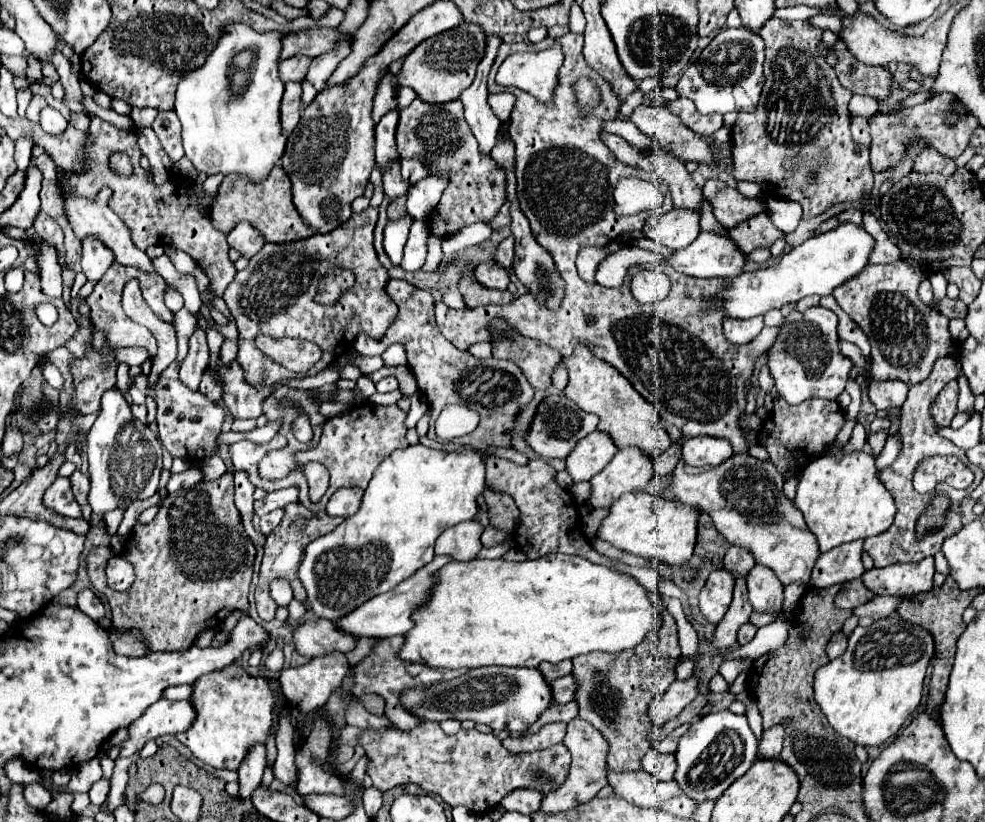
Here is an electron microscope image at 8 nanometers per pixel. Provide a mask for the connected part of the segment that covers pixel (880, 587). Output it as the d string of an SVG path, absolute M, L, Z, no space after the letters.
M926 556L920 562L892 564L886 568L872 568L862 574L866 588L880 596L914 596L932 588L934 558Z

